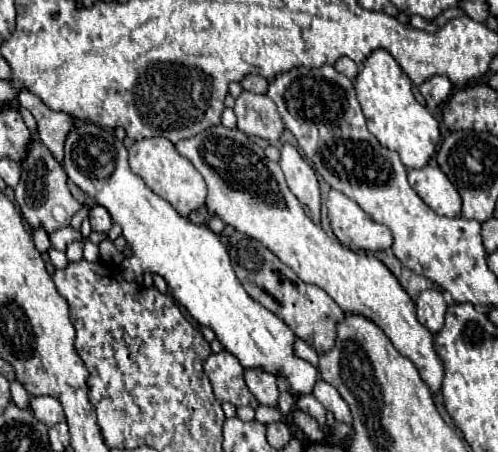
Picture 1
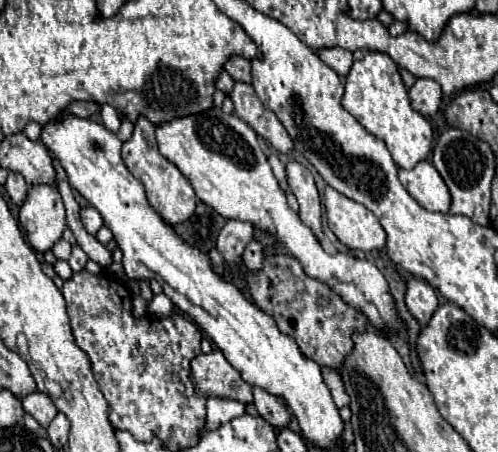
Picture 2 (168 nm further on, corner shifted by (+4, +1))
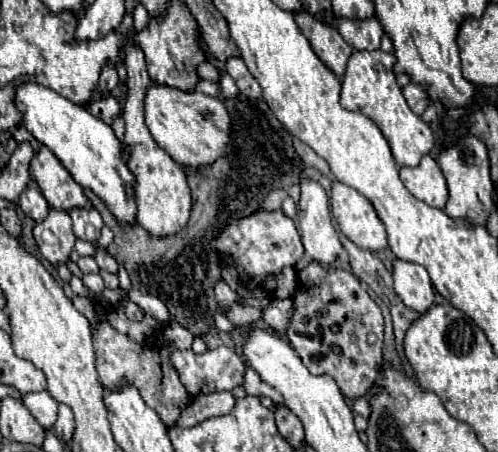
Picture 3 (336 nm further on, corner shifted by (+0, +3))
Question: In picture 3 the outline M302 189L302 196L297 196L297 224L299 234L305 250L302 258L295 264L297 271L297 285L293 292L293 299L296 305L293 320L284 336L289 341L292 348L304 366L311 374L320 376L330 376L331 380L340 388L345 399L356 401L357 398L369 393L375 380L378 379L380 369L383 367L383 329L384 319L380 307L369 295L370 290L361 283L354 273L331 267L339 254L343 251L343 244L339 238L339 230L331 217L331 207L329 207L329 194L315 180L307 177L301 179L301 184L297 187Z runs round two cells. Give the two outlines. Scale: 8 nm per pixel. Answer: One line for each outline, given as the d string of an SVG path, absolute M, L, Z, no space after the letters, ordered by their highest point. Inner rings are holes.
M307 177L301 179L301 184L297 187L298 190L302 189L302 196L297 196L297 224L299 234L303 242L305 250L302 258L295 264L295 271L302 271L312 263L317 263L329 267L335 262L339 254L343 251L343 244L339 238L339 230L334 224L331 217L331 207L329 207L329 194L325 192L324 188L315 180Z
M312 263L305 270L297 271L297 285L293 292L296 305L293 320L284 336L304 366L311 374L330 376L340 388L345 399L356 401L369 393L383 367L384 319L380 307L369 295L370 290L361 283L354 273L335 267Z

